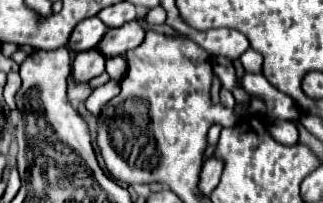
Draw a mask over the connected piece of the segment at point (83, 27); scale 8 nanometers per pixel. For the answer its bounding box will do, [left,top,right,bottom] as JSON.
[69,16,109,52]

